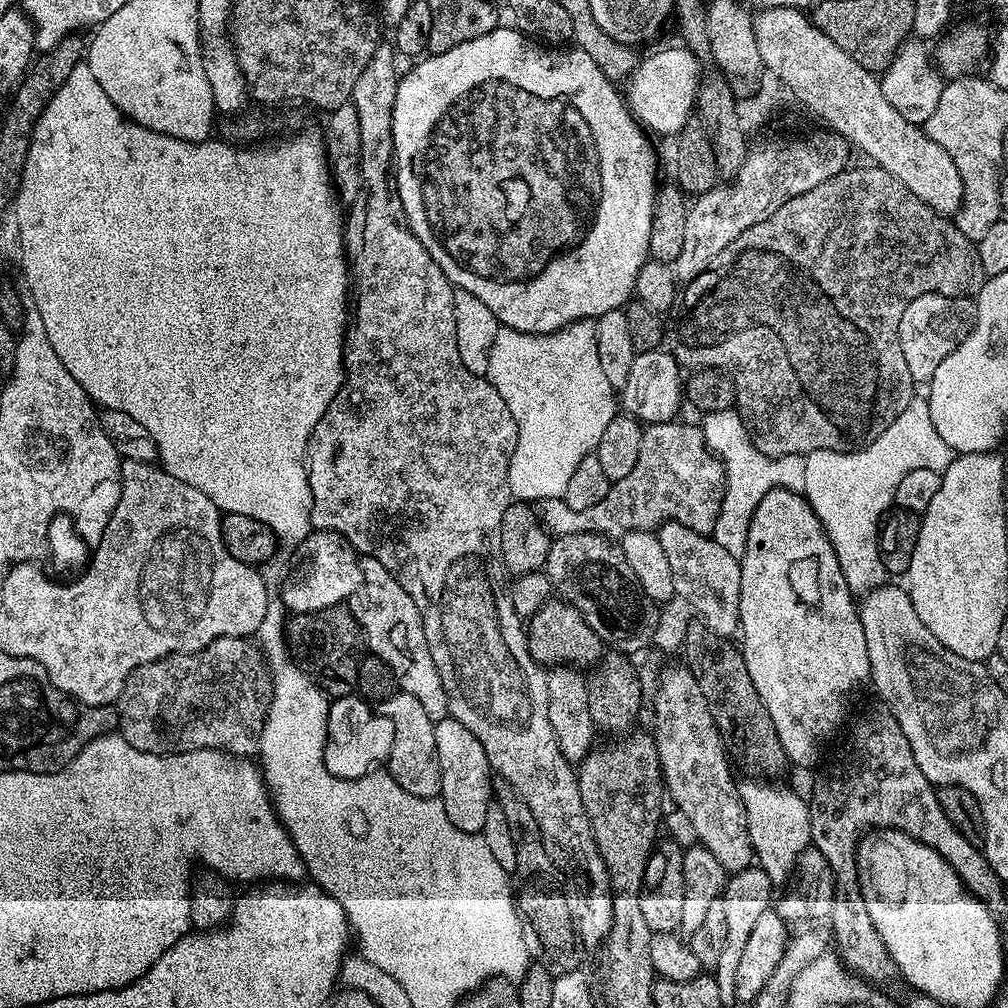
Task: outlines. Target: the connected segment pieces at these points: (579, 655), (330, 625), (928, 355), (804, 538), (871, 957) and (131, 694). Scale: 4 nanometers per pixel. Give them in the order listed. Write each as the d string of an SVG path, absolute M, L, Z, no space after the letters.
M550 598L532 615L526 624L526 635L530 654L541 666L571 666L588 670L599 664L606 651L604 641L590 630L580 611L559 598Z
M335 604L317 612L297 612L287 621L286 639L291 655L329 697L353 695L358 666L366 652L364 633L353 609L348 609L344 604Z
M931 292L922 298L914 298L914 302L910 302L910 306L906 306L906 311L902 314L902 322L898 326L898 334L902 342L902 354L906 358L906 366L910 366L913 381L931 381L934 370L938 370L938 366L942 366L942 358L946 358L946 354L953 352L970 335L975 322L976 306L969 297L939 296Z
M774 488L770 490L757 509L754 510L753 520L750 522L749 533L746 535L746 546L740 562L740 627L739 635L744 635L742 651L746 670L750 670L750 679L754 682L754 690L758 690L758 698L762 698L762 706L770 713L770 719L774 721L774 730L778 732L778 742L782 744L782 750L786 754L789 765L797 764L800 768L808 768L811 764L819 765L820 751L824 743L835 734L848 712L847 700L859 690L863 684L869 683L872 671L870 670L870 654L866 654L866 634L862 634L862 622L858 611L854 593L848 587L846 578L842 574L842 566L838 566L838 556L834 554L834 548L830 538L826 534L822 522L818 522L818 514L808 505L808 499L801 493L790 489Z
M887 707L868 708L852 724L852 733L844 740L833 764L825 763L819 769L820 777L812 788L808 800L810 810L811 847L818 849L822 858L832 867L836 878L836 901L832 907L830 923L836 939L835 951L840 963L849 972L869 982L881 982L897 975L890 954L870 922L866 902L860 897L860 883L856 877L856 845L862 834L877 828L897 828L921 840L946 858L958 874L965 889L979 900L996 906L1000 900L1002 882L990 866L983 851L972 844L942 814L938 806L936 788L918 770L910 742L898 726L898 718Z
M227 636L210 642L210 646L206 646L197 652L175 652L172 656L158 658L154 662L146 662L142 666L138 666L130 674L130 678L126 678L126 686L122 686L122 694L120 699L115 701L114 707L120 714L119 735L123 736L126 742L130 742L130 746L134 746L143 752L158 754L159 756L177 756L195 748L219 748L220 751L229 752L232 756L252 758L259 753L260 735L268 717L268 707L271 701L272 673L268 671L268 659L260 651L259 643L253 642L246 636Z

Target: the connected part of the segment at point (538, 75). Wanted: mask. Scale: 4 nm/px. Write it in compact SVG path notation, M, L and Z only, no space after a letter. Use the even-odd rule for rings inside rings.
M498 26L490 34L482 34L482 38L462 42L462 46L454 46L454 50L446 50L446 54L441 56L425 55L419 62L413 63L411 70L405 76L399 77L394 98L394 114L392 115L392 141L394 142L392 159L394 161L394 187L400 196L408 228L416 235L418 242L422 242L422 246L426 248L430 258L434 258L434 262L438 262L442 274L446 274L453 289L461 288L474 294L474 298L478 298L478 302L485 304L489 308L490 314L494 314L496 321L505 328L513 328L519 332L529 332L530 334L556 332L559 328L566 328L573 324L575 320L592 320L615 308L624 308L633 299L635 280L638 278L639 270L650 259L648 243L650 242L650 226L652 225L652 211L654 210L658 179L656 180L656 156L654 153L648 152L648 140L644 137L645 129L632 115L625 97L621 93L620 96L616 93L616 88L617 85L608 80L606 74L602 74L602 70L598 70L594 58L590 58L590 54L586 54L580 48L541 46L537 41L525 36L522 32L517 32L511 26Z

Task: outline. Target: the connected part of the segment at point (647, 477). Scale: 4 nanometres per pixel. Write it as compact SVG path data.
M680 423L649 424L643 429L638 460L629 467L627 474L621 481L613 483L609 487L606 498L602 498L602 502L598 502L598 506L590 506L590 510L575 512L570 510L570 506L566 506L563 498L539 501L538 515L541 524L548 529L553 537L578 534L579 532L594 532L598 536L620 538L623 537L624 533L633 531L634 528L634 524L632 524L632 500L653 500L660 508L672 508L671 519L698 534L711 537L719 508L723 502L724 466L708 448L701 429L696 424Z

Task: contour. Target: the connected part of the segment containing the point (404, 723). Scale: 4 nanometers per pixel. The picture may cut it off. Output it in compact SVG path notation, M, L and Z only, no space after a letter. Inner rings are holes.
M396 691L389 700L379 701L378 708L392 723L392 753L388 756L387 772L406 790L415 796L440 795L440 771L438 770L438 750L434 746L434 721L426 710L422 710L414 694Z

